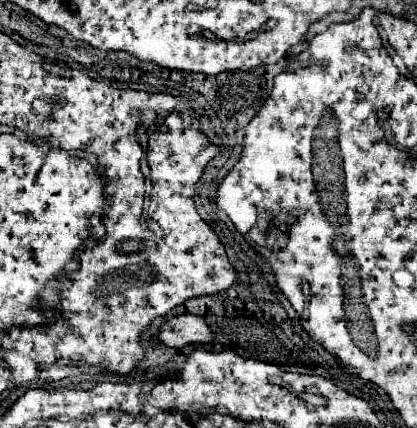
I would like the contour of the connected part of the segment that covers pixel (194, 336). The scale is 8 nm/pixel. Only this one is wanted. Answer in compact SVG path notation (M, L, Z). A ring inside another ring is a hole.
M180 314L162 324L158 338L166 346L182 350L188 344L210 344L214 340L214 332L202 316Z

